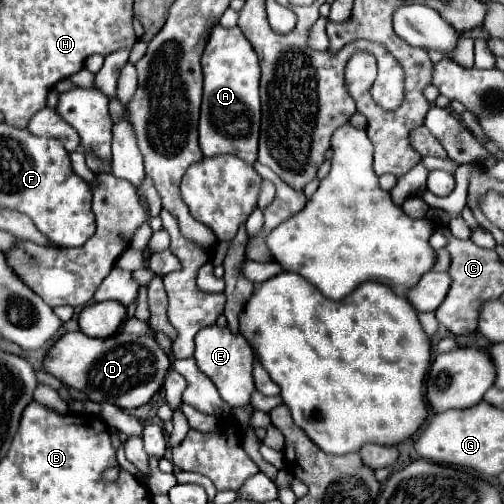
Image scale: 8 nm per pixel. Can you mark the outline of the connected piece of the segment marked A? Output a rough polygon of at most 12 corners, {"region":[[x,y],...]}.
{"region":[[216,25],[202,55],[200,149],[254,163],[258,55]]}

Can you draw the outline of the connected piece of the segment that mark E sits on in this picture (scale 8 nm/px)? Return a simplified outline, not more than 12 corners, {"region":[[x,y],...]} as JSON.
{"region":[[210,325],[194,359],[230,407],[250,403],[254,351],[242,333]]}

